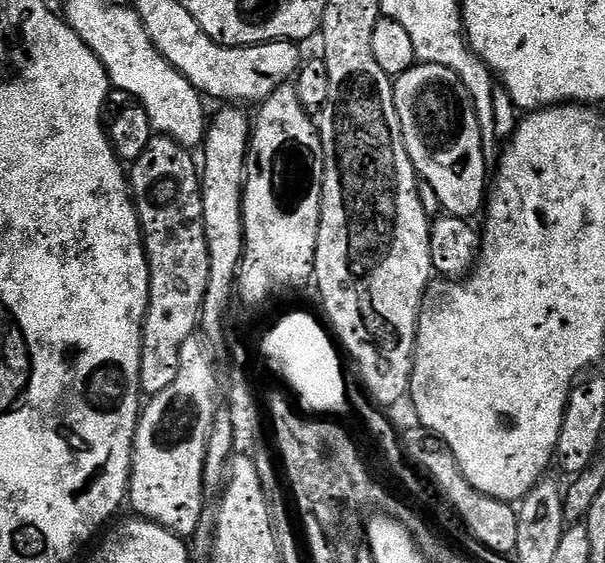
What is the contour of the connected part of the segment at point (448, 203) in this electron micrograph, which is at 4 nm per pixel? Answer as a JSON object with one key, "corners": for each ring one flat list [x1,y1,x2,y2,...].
{"corners":[[416,62,415,66,404,75,394,80,395,104,401,117,403,144,409,153,409,159,415,166,415,174,429,190,435,194,442,210,459,219,474,220,474,215,484,210,485,200,489,194,489,165,483,152,483,138,477,121,477,113,469,93,463,90,463,83,453,73,453,69,445,69,445,65]]}

